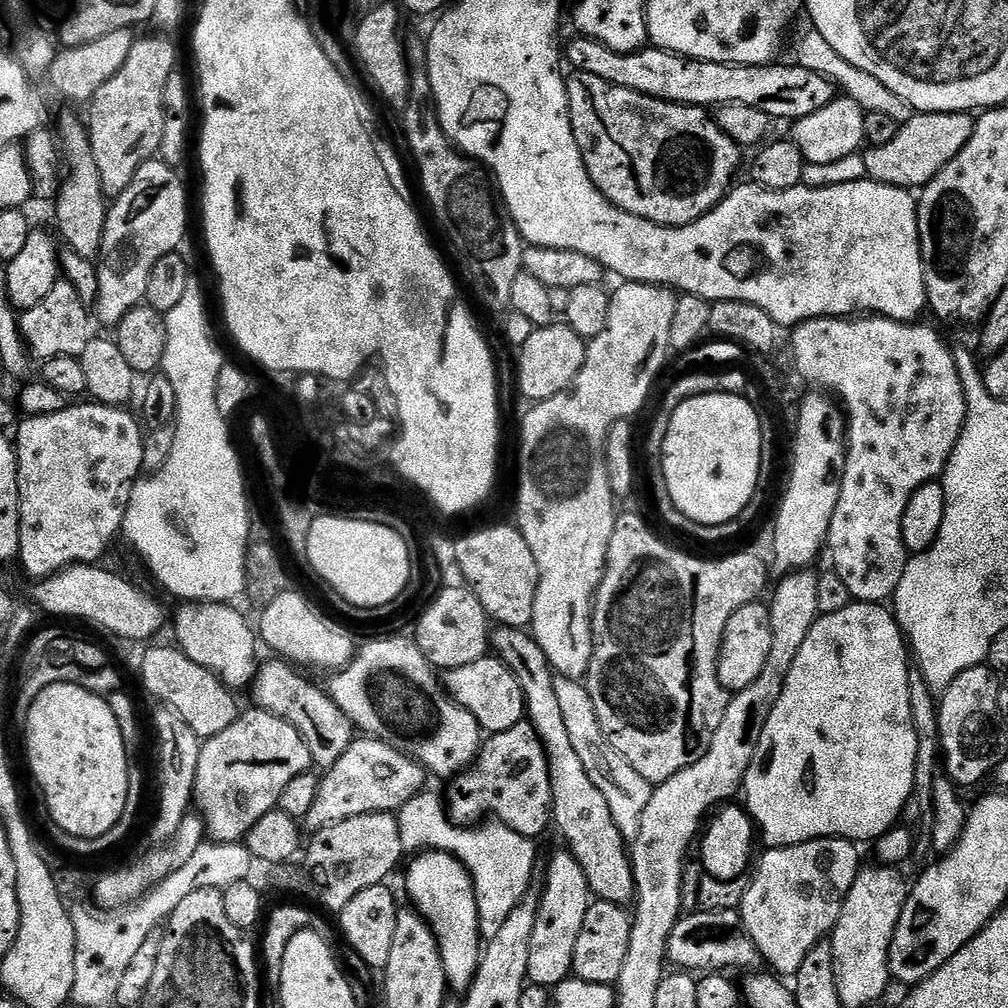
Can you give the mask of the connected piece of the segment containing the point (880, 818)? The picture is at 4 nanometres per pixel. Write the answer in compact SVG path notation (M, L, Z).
M854 602L846 610L838 610L838 614L820 616L816 624L806 634L806 642L802 642L802 650L798 650L798 658L794 658L794 666L790 666L790 674L786 678L786 686L762 730L760 740L752 755L750 766L744 775L742 796L748 799L746 811L752 817L755 827L764 831L769 845L787 848L789 844L804 844L807 840L839 838L861 842L874 842L882 834L897 827L900 811L909 807L913 799L915 786L915 758L918 757L918 735L915 733L914 718L910 712L910 648L906 636L900 630L895 615L887 607L880 604L861 604Z

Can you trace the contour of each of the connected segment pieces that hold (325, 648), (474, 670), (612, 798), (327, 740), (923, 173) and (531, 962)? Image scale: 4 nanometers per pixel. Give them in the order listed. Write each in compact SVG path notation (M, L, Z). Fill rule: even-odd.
M285 590L269 599L263 605L264 613L260 616L258 636L273 648L277 657L293 665L309 664L312 668L341 667L355 651L352 642L353 633L338 620L333 620L323 608L311 599L307 600L300 592Z
M485 654L480 660L447 669L443 673L442 683L455 704L474 714L474 718L485 733L508 730L510 726L525 719L524 695L518 686L518 680L495 655Z
M560 678L554 683L554 694L558 702L560 717L564 723L566 734L570 734L570 746L582 758L582 766L586 766L586 774L590 774L590 782L606 794L606 802L614 814L614 822L622 830L634 830L640 825L642 810L646 810L646 802L650 802L654 787L602 734L598 726L598 714L594 714L594 702L590 702L590 694L587 687L576 678Z
M271 658L255 669L254 679L251 681L252 696L255 707L264 708L278 718L290 722L294 730L306 742L312 755L313 765L327 770L332 767L345 749L354 739L354 725L348 715L340 709L323 687L311 684L304 676L299 676L297 669L291 663L280 658ZM296 671L296 672L295 672ZM353 732L353 733L352 733Z
M921 112L897 127L894 138L884 146L869 147L862 156L867 179L895 188L923 189L960 153L976 129L976 120L966 112Z
M567 850L554 853L544 872L544 893L540 896L540 904L535 905L536 921L528 939L527 979L531 983L552 986L572 972L574 942L578 942L589 903L586 874L582 874L576 859Z

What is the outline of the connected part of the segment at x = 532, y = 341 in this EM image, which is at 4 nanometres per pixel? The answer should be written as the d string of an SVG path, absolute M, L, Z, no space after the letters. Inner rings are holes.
M553 322L537 327L530 334L530 338L526 338L524 345L518 349L517 356L520 357L516 360L516 384L520 387L521 394L528 399L528 402L539 402L554 398L559 392L567 392L572 387L573 378L582 368L585 347L586 341L578 334L574 334L574 330L570 330L563 322Z

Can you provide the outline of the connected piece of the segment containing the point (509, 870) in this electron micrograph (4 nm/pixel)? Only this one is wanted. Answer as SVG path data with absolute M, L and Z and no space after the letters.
M421 790L399 805L398 815L396 816L396 835L400 838L401 849L416 848L412 850L449 852L452 856L460 859L472 879L472 888L476 896L476 908L481 921L485 925L489 924L489 926L499 924L510 911L508 880L526 880L530 876L530 868L534 864L533 841L527 836L510 830L510 826L499 822L480 822L475 826L465 826L448 815L445 801L441 797L439 800L434 793L428 791Z

